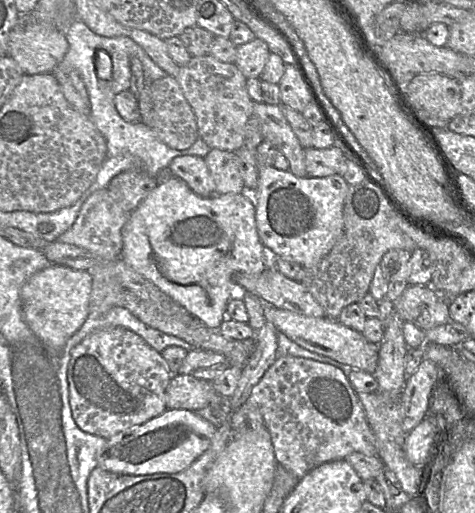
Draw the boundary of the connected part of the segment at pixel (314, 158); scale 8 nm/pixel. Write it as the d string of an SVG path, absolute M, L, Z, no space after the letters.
M332 146L324 149L305 148L305 163L309 177L326 177L334 174L343 175L347 157L342 149Z

